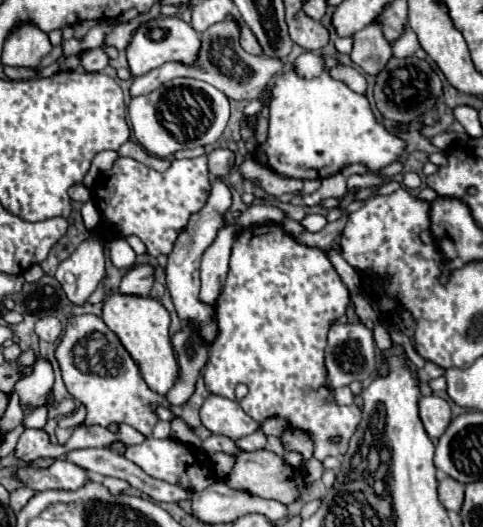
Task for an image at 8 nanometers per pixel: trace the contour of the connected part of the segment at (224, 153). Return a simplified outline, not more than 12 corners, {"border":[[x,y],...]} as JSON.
{"border":[[229,149],[207,155],[209,173],[225,177],[235,161]]}

